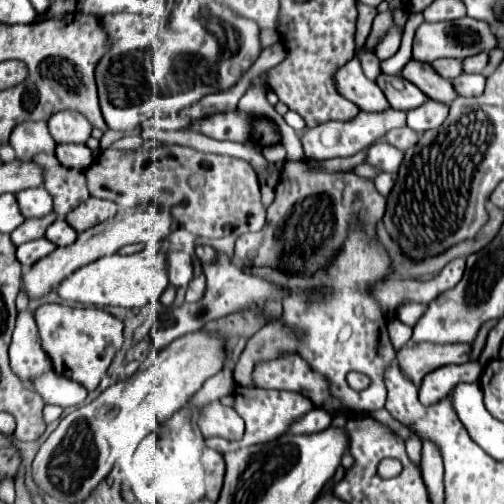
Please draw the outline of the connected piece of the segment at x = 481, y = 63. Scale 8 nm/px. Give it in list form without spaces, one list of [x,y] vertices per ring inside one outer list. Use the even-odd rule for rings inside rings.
[[[480,52],[476,56],[468,56],[462,60],[464,64],[464,72],[482,72],[482,68],[488,64],[488,54],[486,52]]]

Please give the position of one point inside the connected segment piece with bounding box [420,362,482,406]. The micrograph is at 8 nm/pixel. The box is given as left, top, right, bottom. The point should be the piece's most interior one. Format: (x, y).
(437, 385)

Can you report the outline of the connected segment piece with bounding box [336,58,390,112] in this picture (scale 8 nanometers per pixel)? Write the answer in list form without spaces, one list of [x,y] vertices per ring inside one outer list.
[[[356,58],[336,72],[336,90],[364,112],[382,112],[390,108],[382,90],[364,76]]]

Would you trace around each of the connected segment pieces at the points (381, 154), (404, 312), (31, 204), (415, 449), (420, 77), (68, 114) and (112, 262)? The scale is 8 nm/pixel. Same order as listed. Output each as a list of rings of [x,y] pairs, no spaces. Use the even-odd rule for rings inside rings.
[[[376,142],[368,152],[368,164],[380,166],[384,172],[396,172],[400,168],[400,160],[404,160],[404,152],[392,148],[388,142]]]
[[[406,304],[398,310],[398,320],[402,320],[408,326],[414,326],[416,320],[420,320],[420,316],[424,314],[424,308],[426,306],[422,306],[422,304]]]
[[[24,190],[16,194],[16,200],[26,218],[46,216],[52,212],[52,196],[46,190]]]
[[[412,434],[410,440],[406,440],[406,452],[408,452],[408,458],[416,464],[416,468],[420,468],[420,446],[422,446],[422,442],[416,438],[416,434]]]
[[[412,58],[402,68],[400,76],[404,76],[414,86],[418,86],[428,98],[440,100],[444,104],[448,104],[448,102],[452,102],[456,98],[456,92],[452,88],[452,82],[446,80],[446,78],[442,78],[442,76],[436,76],[436,72],[428,64],[424,64],[420,60],[414,60]]]
[[[64,110],[56,112],[56,116],[50,116],[48,128],[58,144],[70,144],[70,142],[84,144],[90,138],[92,124],[84,116],[80,116],[80,112]]]
[[[142,252],[122,256],[112,254],[98,258],[76,272],[72,272],[64,282],[58,286],[58,296],[62,300],[90,304],[90,306],[122,306],[122,308],[140,308],[150,302],[158,302],[162,292],[168,286],[168,266],[164,254],[144,256]]]

